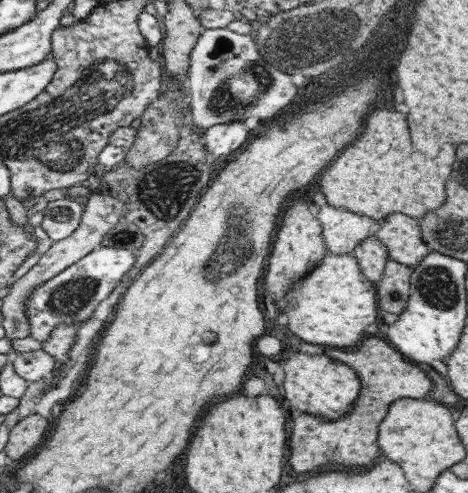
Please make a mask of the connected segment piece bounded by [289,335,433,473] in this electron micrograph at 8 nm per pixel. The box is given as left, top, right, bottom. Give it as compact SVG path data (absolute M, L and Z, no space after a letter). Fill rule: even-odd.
M364 337L354 348L336 348L330 347L324 350L324 354L336 361L342 361L354 370L357 377L360 379L360 395L354 401L353 409L342 418L336 420L326 420L324 417L316 417L308 413L298 414L298 417L293 420L294 426L290 433L290 464L298 473L318 472L320 468L328 468L328 466L338 466L342 463L348 469L360 468L360 466L370 467L372 460L381 455L378 443L378 430L382 419L386 416L390 402L398 400L398 398L424 398L426 392L430 392L433 387L433 382L426 374L408 360L401 352L396 352L386 341L374 337Z

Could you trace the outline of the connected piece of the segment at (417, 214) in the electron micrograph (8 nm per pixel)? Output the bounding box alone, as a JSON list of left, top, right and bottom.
[320,108,452,222]

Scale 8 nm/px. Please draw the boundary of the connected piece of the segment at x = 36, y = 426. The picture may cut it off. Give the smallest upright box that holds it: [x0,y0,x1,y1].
[5,414,48,460]

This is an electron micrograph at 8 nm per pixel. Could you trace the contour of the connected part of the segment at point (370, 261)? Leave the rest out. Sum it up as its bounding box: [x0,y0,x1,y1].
[352,236,391,284]

